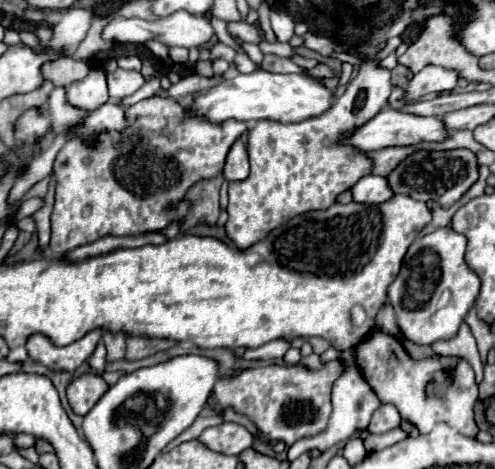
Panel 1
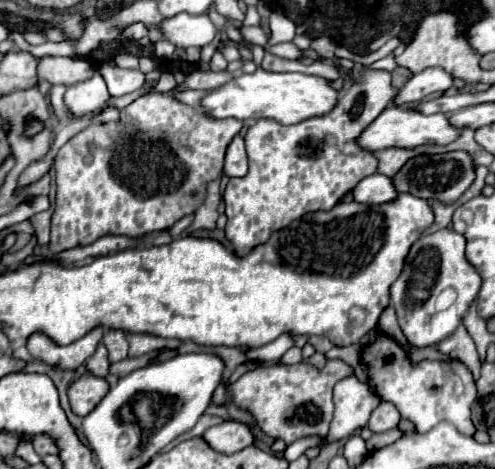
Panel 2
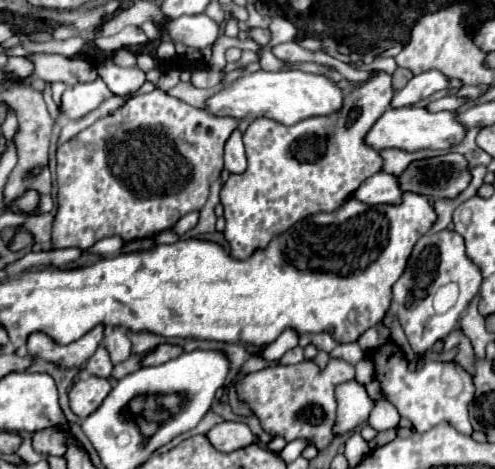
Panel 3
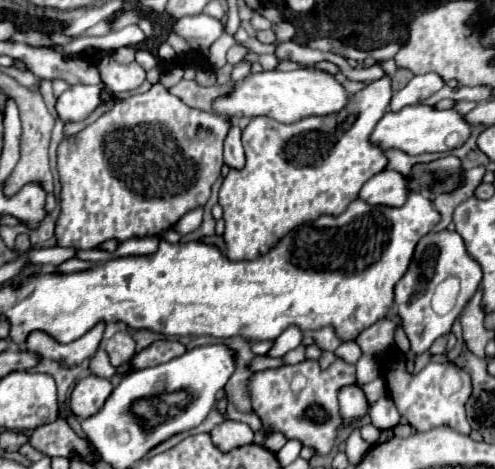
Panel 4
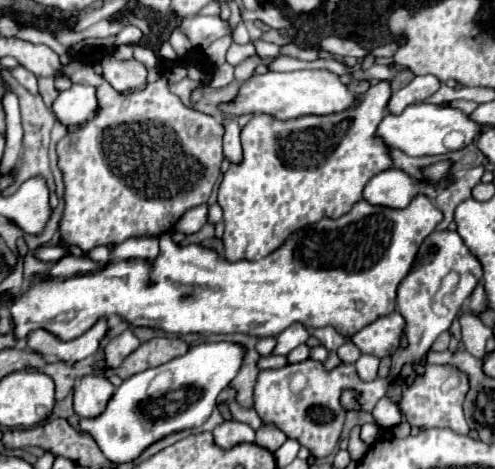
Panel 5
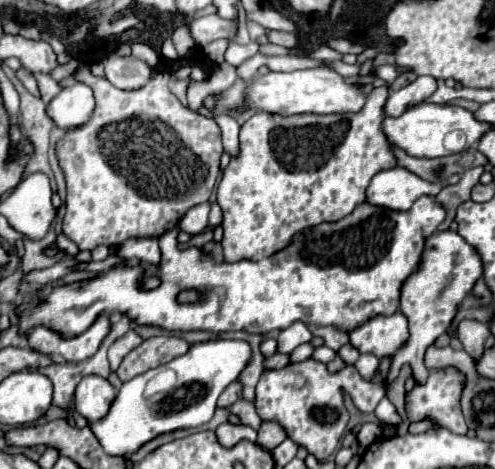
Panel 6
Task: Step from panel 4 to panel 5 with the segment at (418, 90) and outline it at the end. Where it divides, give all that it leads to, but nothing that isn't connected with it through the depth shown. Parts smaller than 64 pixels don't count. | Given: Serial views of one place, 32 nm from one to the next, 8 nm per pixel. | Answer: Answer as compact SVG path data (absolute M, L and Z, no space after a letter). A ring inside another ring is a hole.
M432 74L416 76L406 88L392 94L392 98L388 102L388 112L400 114L408 104L416 104L416 102L430 98L438 88L440 88L440 80L436 76L432 76Z

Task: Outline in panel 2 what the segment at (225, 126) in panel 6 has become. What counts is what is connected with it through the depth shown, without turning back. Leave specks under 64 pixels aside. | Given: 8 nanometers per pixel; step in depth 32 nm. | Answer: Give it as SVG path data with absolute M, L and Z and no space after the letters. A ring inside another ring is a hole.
M238 134L228 150L226 150L226 164L224 164L224 174L228 178L240 178L248 174L248 158L246 158L246 148L244 148L244 140Z

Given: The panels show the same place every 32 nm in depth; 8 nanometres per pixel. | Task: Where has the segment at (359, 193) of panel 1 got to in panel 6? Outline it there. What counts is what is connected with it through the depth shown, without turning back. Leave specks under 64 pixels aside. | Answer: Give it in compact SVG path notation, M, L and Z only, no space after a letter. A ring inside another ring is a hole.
M390 168L378 172L366 192L366 202L392 210L408 210L420 196L436 196L440 184L426 182L406 168Z

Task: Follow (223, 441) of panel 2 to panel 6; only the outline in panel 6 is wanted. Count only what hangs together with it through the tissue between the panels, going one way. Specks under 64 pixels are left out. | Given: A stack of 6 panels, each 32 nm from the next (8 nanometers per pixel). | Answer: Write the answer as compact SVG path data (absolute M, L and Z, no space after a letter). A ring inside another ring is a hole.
M224 422L216 428L216 438L224 448L232 448L236 446L240 440L252 440L256 442L256 430L246 426L246 424L232 424L232 422Z

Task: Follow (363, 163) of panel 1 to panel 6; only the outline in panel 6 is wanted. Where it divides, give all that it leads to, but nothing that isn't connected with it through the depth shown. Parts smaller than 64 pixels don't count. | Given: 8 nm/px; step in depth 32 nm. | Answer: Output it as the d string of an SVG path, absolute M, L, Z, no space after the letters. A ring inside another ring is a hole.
M378 86L372 88L372 92L368 94L368 100L364 104L364 108L360 112L346 112L346 114L328 114L328 116L318 116L318 114L298 114L298 116L276 116L276 114L268 114L268 112L256 112L242 128L240 128L240 156L232 158L228 168L224 170L222 182L218 184L218 204L224 212L224 238L222 238L222 248L224 248L224 260L226 262L238 262L238 260L262 260L266 256L272 256L274 252L282 250L284 246L290 244L292 236L308 226L316 226L320 222L336 222L344 216L348 216L358 204L366 202L366 186L370 184L372 176L378 174L380 170L388 170L396 166L396 158L392 154L392 146L388 144L388 140L384 140L384 134L380 132L382 128L382 120L384 120L384 104L388 100L388 88L386 86Z

